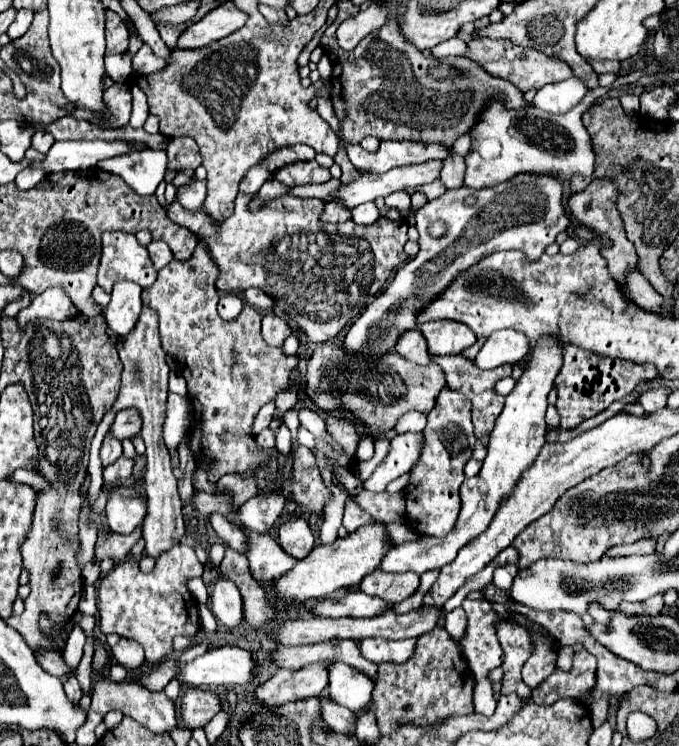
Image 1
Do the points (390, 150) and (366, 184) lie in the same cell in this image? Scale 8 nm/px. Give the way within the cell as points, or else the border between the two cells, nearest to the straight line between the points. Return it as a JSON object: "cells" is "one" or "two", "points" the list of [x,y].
{"cells":"two","points":[[361,173],[381,174],[386,173],[387,171],[389,171],[389,169],[392,169],[393,167],[424,163],[426,160],[429,159],[443,160]]}

